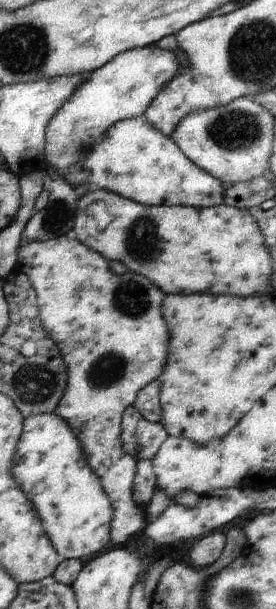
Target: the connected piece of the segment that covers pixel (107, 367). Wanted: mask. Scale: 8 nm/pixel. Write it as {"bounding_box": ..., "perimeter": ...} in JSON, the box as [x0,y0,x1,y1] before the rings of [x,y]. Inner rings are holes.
{"bounding_box":[17,235,170,544],"perimeter":[[[62,235],[58,238],[50,239],[45,242],[35,241],[30,243],[22,243],[19,247],[17,255],[19,259],[20,271],[28,276],[28,282],[34,288],[37,295],[37,308],[39,311],[39,320],[44,331],[52,338],[52,341],[58,346],[60,353],[62,354],[66,369],[67,369],[67,386],[65,389],[64,397],[60,400],[58,407],[56,408],[55,414],[60,416],[70,427],[80,448],[82,448],[85,458],[87,459],[88,465],[91,467],[93,472],[98,476],[101,481],[104,491],[108,494],[111,499],[113,518],[111,523],[111,542],[116,544],[124,544],[129,540],[138,537],[144,527],[147,524],[146,512],[134,503],[133,500],[133,481],[137,470],[137,461],[124,453],[121,446],[121,421],[123,413],[131,406],[135,404],[137,395],[141,389],[148,387],[148,384],[160,379],[160,376],[164,373],[166,362],[169,354],[169,343],[170,334],[163,316],[163,301],[167,294],[164,293],[160,288],[156,287],[148,278],[143,275],[136,275],[135,273],[124,274],[124,276],[116,276],[108,268],[109,261],[99,254],[97,251],[92,251],[87,248],[84,244],[81,244],[78,239],[69,238],[66,235]]]}

